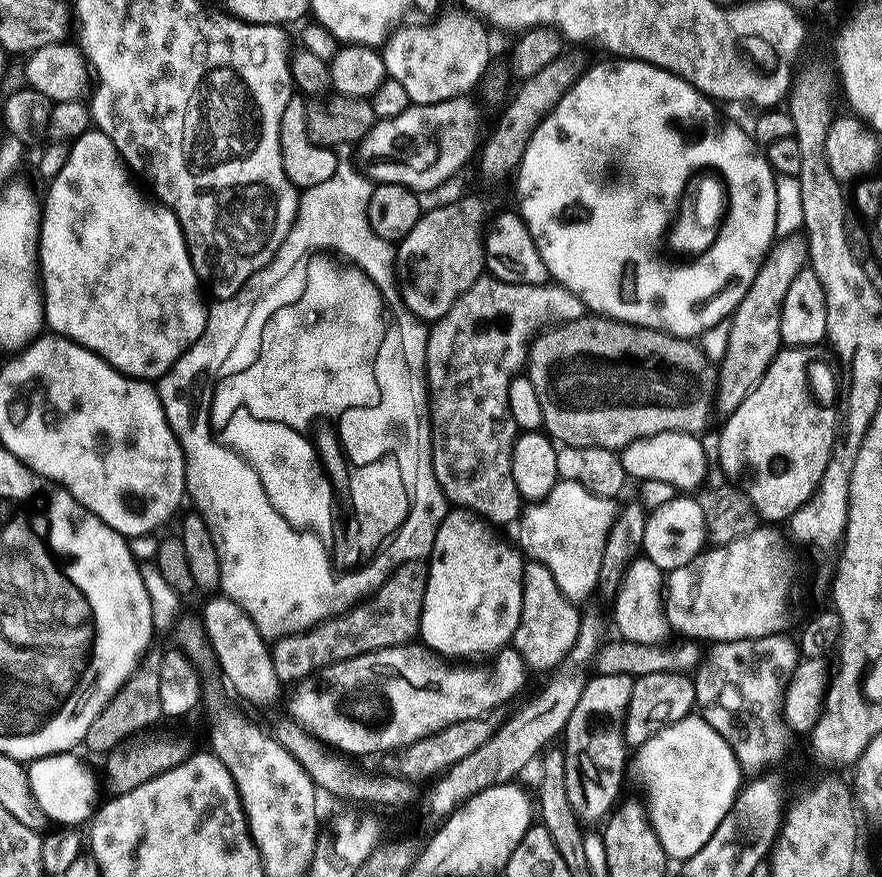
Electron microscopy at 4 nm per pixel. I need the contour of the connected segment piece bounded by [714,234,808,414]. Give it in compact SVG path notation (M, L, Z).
M793 234L780 236L768 249L767 256L756 271L754 282L750 282L750 290L742 298L742 302L732 313L729 326L729 341L726 343L724 357L718 363L718 375L714 391L714 408L727 414L738 410L750 394L750 390L760 383L762 374L770 366L770 362L781 351L780 311L786 298L786 290L790 290L794 278L805 271L808 264L808 242L803 235Z

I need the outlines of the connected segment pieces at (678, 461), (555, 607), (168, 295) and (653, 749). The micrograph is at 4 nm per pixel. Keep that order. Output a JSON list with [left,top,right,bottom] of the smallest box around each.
[[619,430,708,490],[510,562,582,674],[38,130,208,381],[636,714,742,861]]

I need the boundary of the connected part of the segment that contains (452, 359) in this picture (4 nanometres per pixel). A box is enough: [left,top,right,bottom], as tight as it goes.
[424,274,586,526]

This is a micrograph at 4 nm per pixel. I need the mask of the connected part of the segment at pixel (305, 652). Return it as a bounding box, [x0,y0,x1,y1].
[271,560,428,682]

